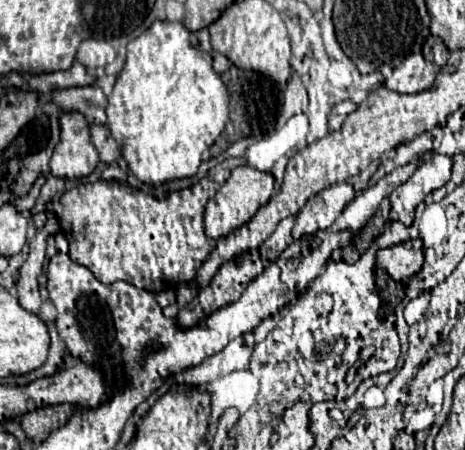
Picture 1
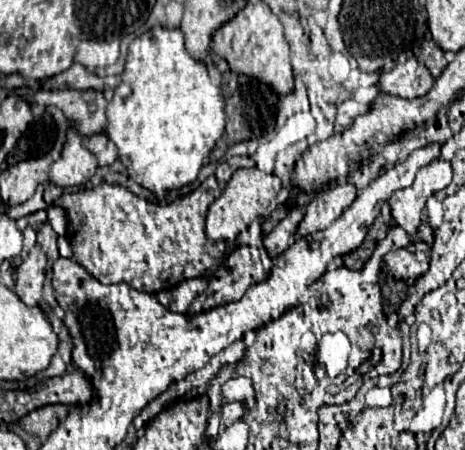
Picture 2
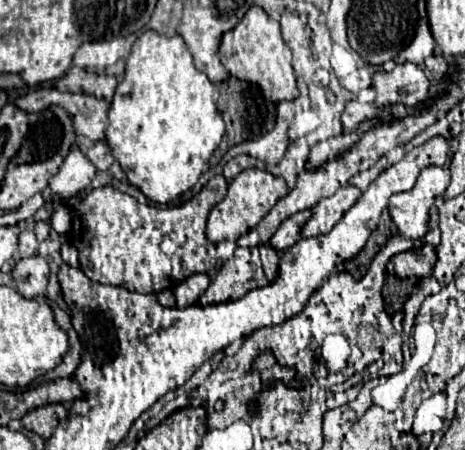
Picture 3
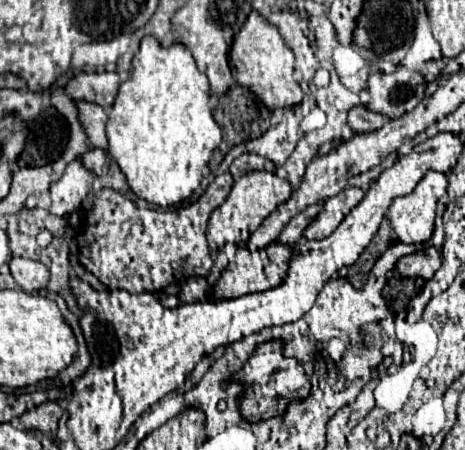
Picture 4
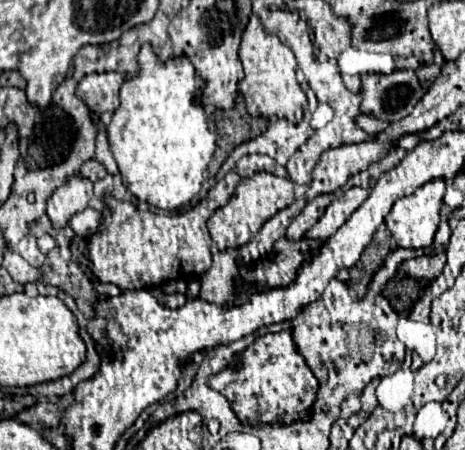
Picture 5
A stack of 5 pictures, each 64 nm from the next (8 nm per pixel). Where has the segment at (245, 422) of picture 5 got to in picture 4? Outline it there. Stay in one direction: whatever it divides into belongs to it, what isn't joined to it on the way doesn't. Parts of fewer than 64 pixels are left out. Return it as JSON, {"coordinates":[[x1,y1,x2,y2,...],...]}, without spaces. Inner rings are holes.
{"coordinates":[[268,340,264,344,258,344,244,368,230,378,244,386,244,392,238,396,238,404,242,418,250,424,282,416,288,410,288,404,292,404,292,400,306,400,310,396,312,384,310,376,304,372,304,366,296,358,288,358,282,352,284,340]]}

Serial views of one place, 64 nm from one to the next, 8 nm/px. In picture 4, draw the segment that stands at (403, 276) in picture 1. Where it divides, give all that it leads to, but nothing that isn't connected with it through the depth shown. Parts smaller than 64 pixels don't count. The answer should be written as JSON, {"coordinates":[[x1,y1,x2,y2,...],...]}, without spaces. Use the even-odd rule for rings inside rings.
{"coordinates":[[430,246,430,248,422,250,422,252,416,252,416,254,400,258,396,268,406,278,424,278,424,280,430,280,438,272,440,260,442,260,440,250]]}

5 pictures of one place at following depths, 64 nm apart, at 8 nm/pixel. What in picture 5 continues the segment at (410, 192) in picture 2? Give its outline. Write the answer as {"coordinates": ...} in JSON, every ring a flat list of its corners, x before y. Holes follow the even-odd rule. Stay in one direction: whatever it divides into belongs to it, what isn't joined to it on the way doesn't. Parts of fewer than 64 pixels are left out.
{"coordinates":[[432,180,426,186,418,188,412,196,400,198,394,208,390,210,390,214,386,216,386,226,394,238,394,242,400,248,428,248,434,242,434,236,438,232,438,224,440,224,440,208,442,208,442,196,444,196,444,180]]}

